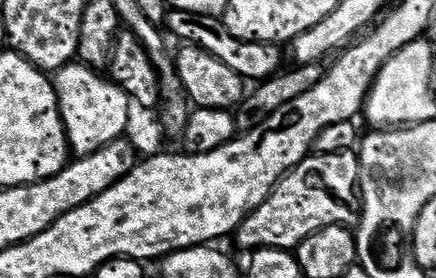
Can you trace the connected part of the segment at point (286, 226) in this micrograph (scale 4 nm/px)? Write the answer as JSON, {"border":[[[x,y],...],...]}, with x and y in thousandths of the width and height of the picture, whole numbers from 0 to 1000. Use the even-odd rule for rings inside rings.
{"border":[[[814,543],[778,547],[755,561],[709,558],[681,604],[672,604],[640,662],[633,683],[615,701],[610,727],[571,763],[569,781],[550,802],[537,838],[544,863],[567,899],[599,892],[647,892],[677,899],[706,849],[722,842],[734,820],[771,809],[807,813],[826,788],[826,568]]]}

